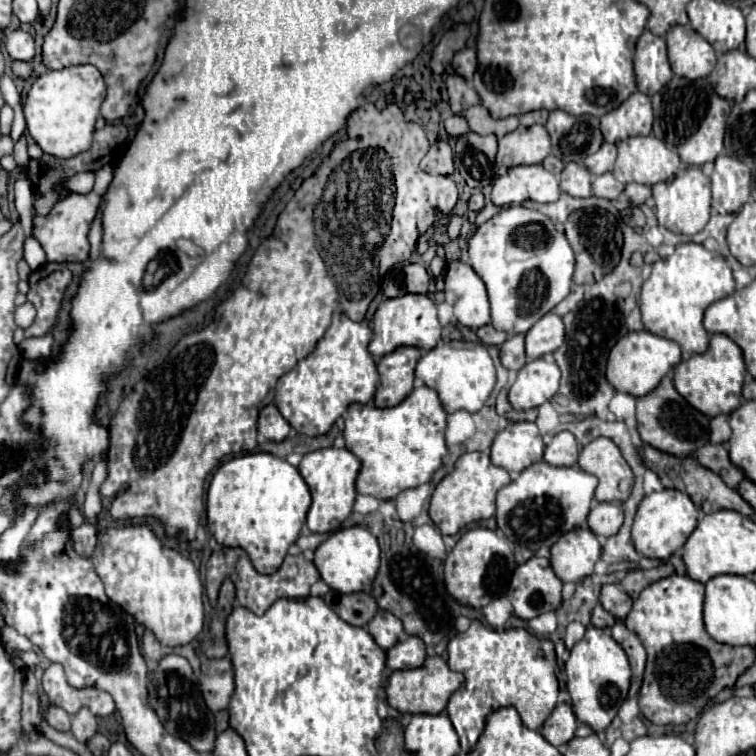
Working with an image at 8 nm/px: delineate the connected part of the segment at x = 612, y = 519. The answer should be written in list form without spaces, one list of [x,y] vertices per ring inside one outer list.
[[[597,503],[591,509],[587,523],[595,535],[611,537],[623,525],[623,509],[617,503]]]

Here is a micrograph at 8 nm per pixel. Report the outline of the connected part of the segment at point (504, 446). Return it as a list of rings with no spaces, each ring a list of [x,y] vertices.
[[[509,423],[493,441],[491,461],[497,467],[519,473],[535,461],[541,461],[543,451],[545,443],[535,423]]]

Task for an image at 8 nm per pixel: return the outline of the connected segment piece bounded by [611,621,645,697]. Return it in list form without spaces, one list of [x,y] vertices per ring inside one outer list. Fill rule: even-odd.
[[[617,621],[611,627],[611,635],[625,649],[625,653],[629,657],[631,671],[633,671],[629,697],[635,697],[639,693],[639,689],[641,689],[641,679],[643,679],[643,669],[645,669],[645,649],[643,649],[639,637],[633,631],[629,631],[621,621]]]

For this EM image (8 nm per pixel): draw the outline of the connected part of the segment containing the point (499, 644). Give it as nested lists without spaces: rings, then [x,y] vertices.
[[[471,621],[465,633],[459,633],[449,641],[447,653],[449,653],[449,667],[465,676],[463,685],[451,695],[447,703],[447,715],[455,731],[461,735],[461,745],[465,751],[471,751],[475,747],[479,735],[485,729],[485,717],[495,709],[515,707],[529,729],[539,729],[549,717],[549,713],[553,711],[557,703],[557,693],[559,693],[559,685],[555,677],[555,653],[545,655],[543,641],[527,633],[525,629],[497,631],[497,629],[485,627],[481,621]]]

